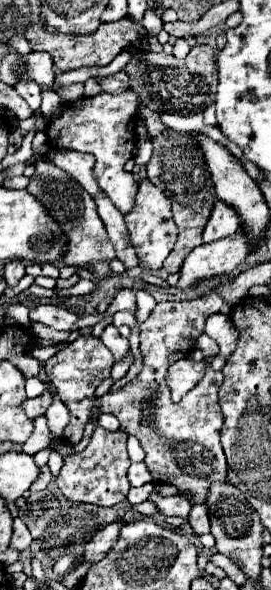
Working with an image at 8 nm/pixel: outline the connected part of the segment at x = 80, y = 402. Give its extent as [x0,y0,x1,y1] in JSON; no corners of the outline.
[45,335,113,443]

